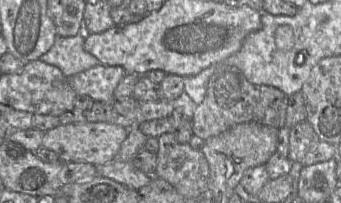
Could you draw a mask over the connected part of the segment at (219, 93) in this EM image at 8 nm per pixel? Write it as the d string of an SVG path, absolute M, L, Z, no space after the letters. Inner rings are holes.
M224 60L210 76L203 101L196 106L191 118L195 136L207 140L235 125L256 122L282 128L285 126L289 96L273 86L251 84L240 69Z

